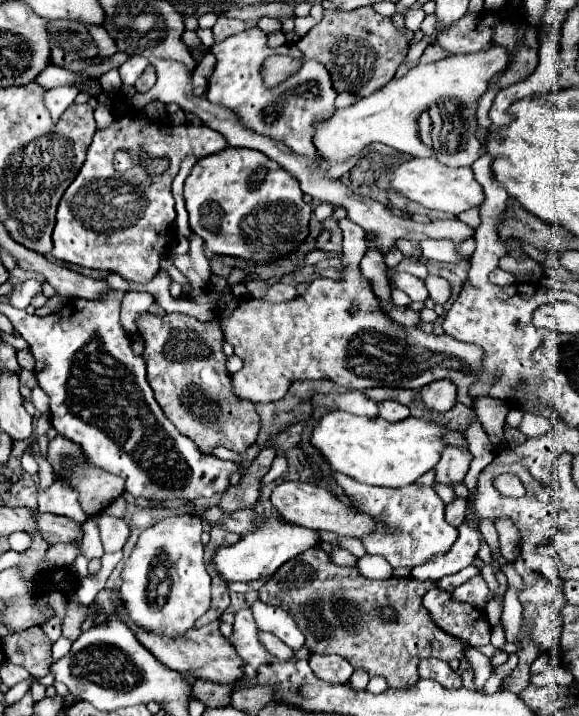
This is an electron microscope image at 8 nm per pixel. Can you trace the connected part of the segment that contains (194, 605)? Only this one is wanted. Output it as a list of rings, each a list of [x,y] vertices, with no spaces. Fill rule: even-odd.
[[[173,514],[151,528],[143,530],[131,558],[123,568],[123,584],[119,588],[125,608],[133,622],[139,622],[141,628],[163,632],[167,636],[181,636],[189,630],[197,618],[201,618],[211,604],[211,576],[203,562],[203,544],[201,544],[201,520],[195,514]]]

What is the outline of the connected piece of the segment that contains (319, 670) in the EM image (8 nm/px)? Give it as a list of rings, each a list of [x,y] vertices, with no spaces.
[[[309,654],[309,666],[327,682],[345,682],[353,674],[353,666],[339,656],[325,656],[325,654]]]

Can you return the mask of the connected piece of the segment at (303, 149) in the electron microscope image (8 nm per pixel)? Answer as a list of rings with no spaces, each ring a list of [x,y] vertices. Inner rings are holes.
[[[257,26],[241,34],[229,36],[219,44],[213,44],[211,52],[217,58],[217,64],[207,86],[207,98],[215,104],[229,104],[231,110],[243,116],[245,126],[249,126],[251,130],[257,130],[259,134],[267,134],[273,140],[287,144],[297,154],[309,156],[313,162],[321,162],[321,158],[317,158],[317,150],[313,150],[311,144],[313,136],[311,124],[317,122],[317,118],[329,118],[329,114],[333,114],[335,110],[333,102],[337,96],[325,66],[321,66],[315,60],[303,60],[299,72],[279,82],[277,86],[267,88],[261,76],[263,62],[271,54],[287,54],[291,58],[301,58],[301,52],[297,50],[295,44],[269,48],[265,44],[265,32]]]

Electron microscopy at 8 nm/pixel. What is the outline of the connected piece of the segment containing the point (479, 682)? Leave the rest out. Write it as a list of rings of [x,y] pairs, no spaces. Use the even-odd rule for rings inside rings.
[[[467,646],[465,648],[465,658],[473,666],[473,670],[475,670],[475,690],[483,690],[491,670],[493,670],[489,658],[483,656],[475,646]]]

